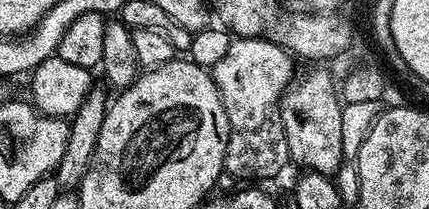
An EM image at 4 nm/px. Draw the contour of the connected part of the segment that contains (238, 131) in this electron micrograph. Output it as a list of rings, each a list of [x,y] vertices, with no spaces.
[[[234,37],[227,52],[211,68],[229,125],[224,168],[226,175],[273,178],[285,165],[290,165],[285,129],[281,123],[281,97],[295,77],[292,61],[290,52],[269,38]]]

